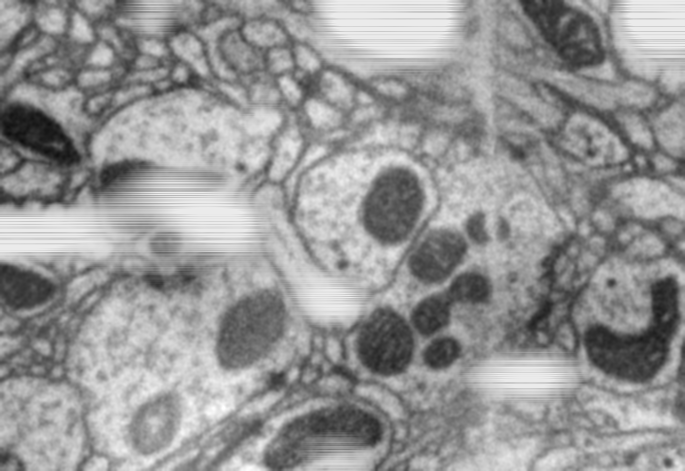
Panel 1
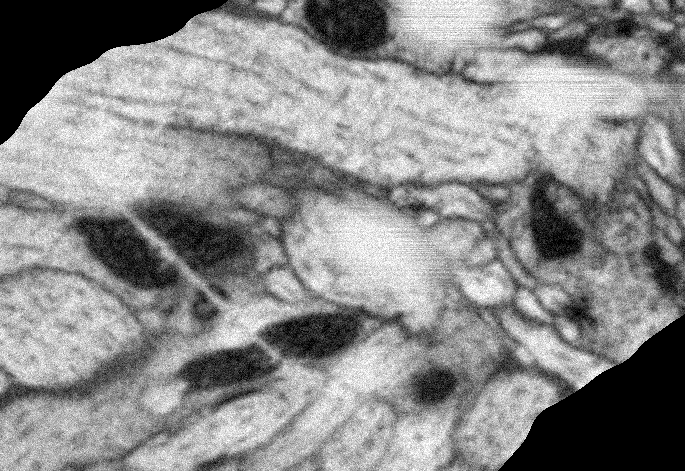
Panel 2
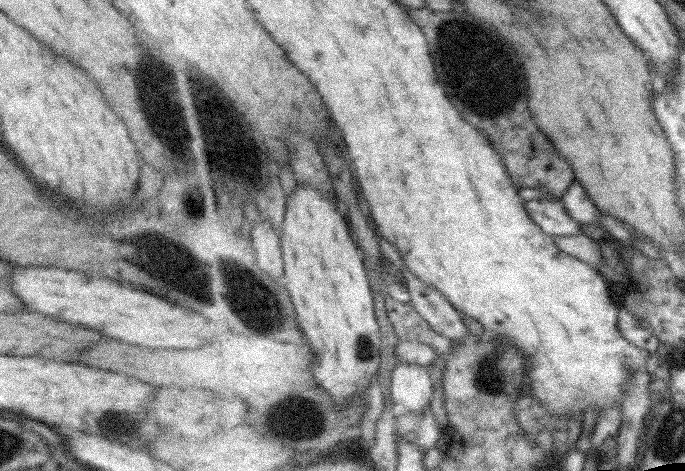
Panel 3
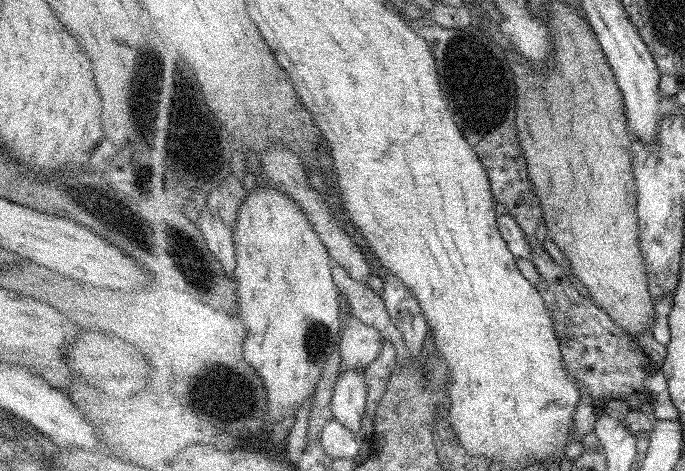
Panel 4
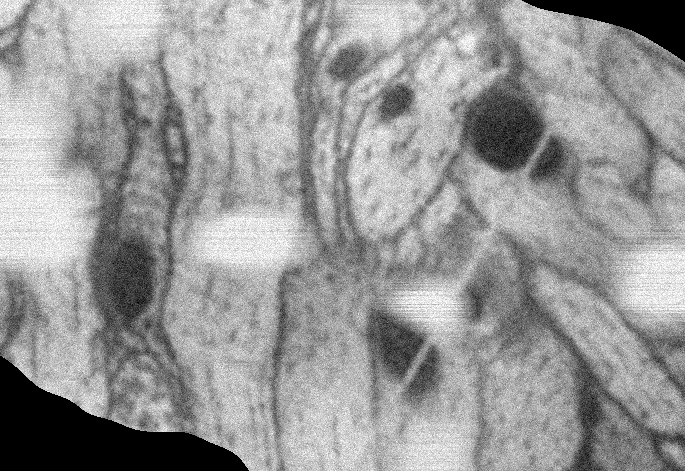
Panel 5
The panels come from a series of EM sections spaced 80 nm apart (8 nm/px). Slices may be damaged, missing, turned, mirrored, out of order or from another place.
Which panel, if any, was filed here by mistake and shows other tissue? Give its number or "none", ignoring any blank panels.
1

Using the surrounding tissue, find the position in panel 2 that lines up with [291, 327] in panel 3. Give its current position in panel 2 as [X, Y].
[355, 326]

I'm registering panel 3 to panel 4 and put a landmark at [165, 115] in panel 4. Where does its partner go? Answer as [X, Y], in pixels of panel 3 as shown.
[198, 137]

